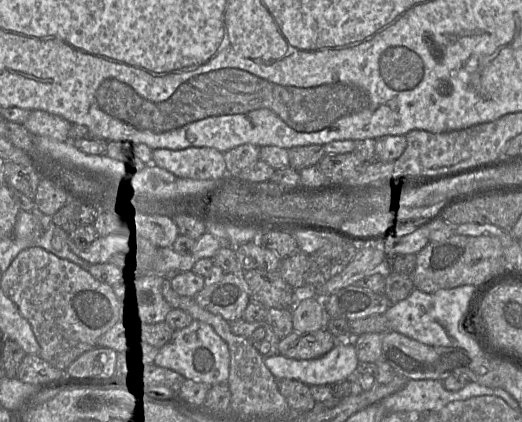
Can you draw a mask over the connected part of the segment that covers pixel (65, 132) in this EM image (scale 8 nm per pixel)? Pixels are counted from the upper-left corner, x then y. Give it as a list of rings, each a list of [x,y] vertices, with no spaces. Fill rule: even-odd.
[[[33,110],[23,125],[32,134],[47,136],[59,142],[65,142],[70,141],[71,124],[61,116],[44,110]]]

